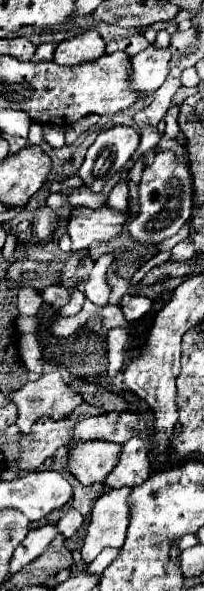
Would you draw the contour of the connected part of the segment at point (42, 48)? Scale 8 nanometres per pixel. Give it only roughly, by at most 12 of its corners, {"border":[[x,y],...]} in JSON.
{"border":[[53,43],[39,45],[33,61],[51,61]]}

